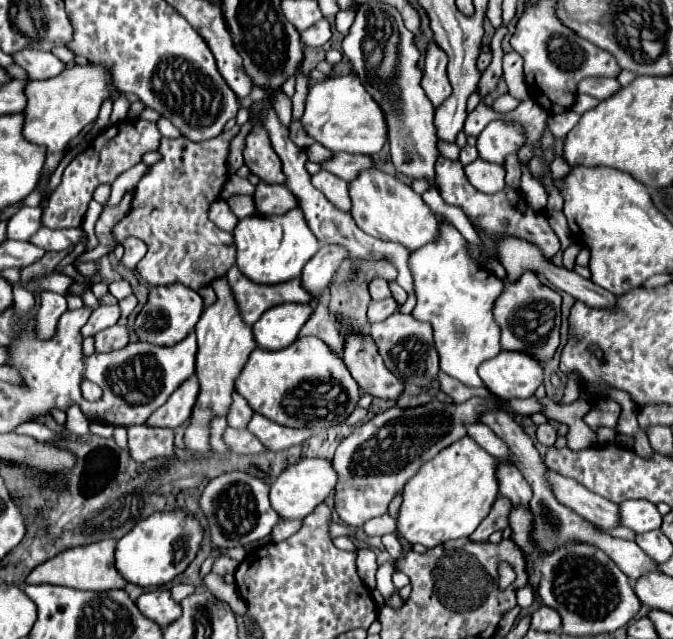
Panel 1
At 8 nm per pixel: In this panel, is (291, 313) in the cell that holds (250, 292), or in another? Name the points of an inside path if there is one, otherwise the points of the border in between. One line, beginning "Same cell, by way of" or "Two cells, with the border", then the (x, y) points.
Two cells, with the border (252, 327), (266, 310), (272, 309), (274, 306), (285, 303), (314, 304)

